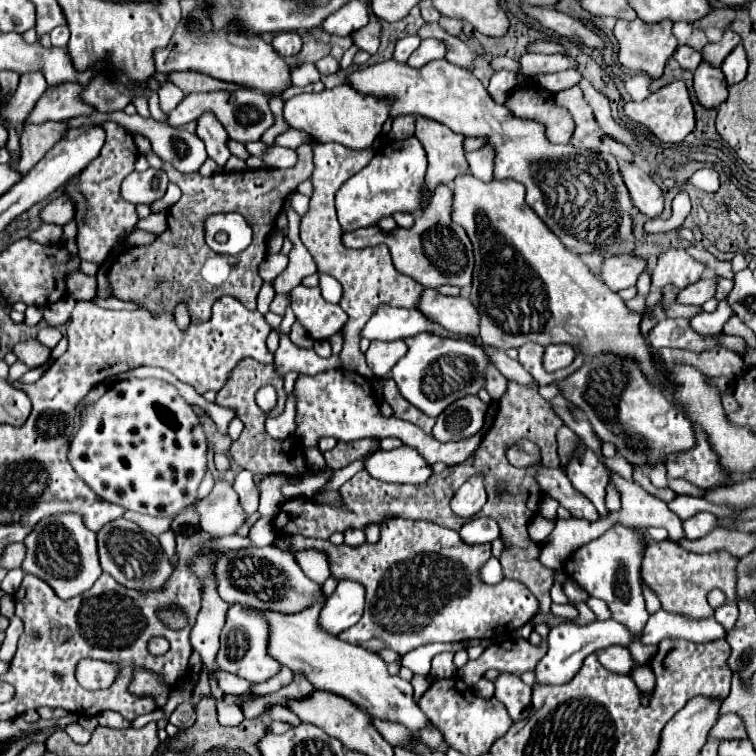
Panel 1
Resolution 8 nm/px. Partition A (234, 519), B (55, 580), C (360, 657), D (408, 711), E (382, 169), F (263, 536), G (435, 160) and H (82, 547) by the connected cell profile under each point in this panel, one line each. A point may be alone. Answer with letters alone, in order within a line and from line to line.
A
B H
C D
E
F
G

